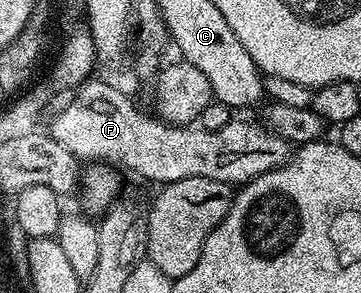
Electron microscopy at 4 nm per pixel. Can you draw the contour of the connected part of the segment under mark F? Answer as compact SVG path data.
M86 79L70 93L71 101L52 118L49 127L50 136L82 161L124 164L137 175L156 180L159 186L181 182L181 178L213 178L242 186L269 170L277 170L293 151L285 138L251 120L233 118L221 130L150 120L135 109L134 102L121 89L95 79Z

